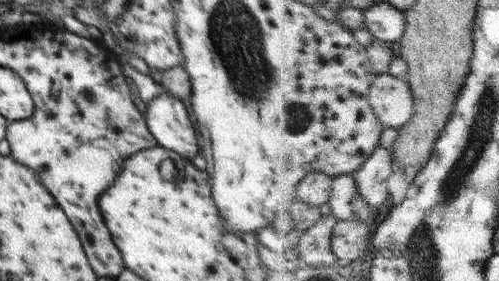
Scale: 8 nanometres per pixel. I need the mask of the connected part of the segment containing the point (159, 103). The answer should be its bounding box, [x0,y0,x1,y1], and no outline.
[145,91,200,160]

